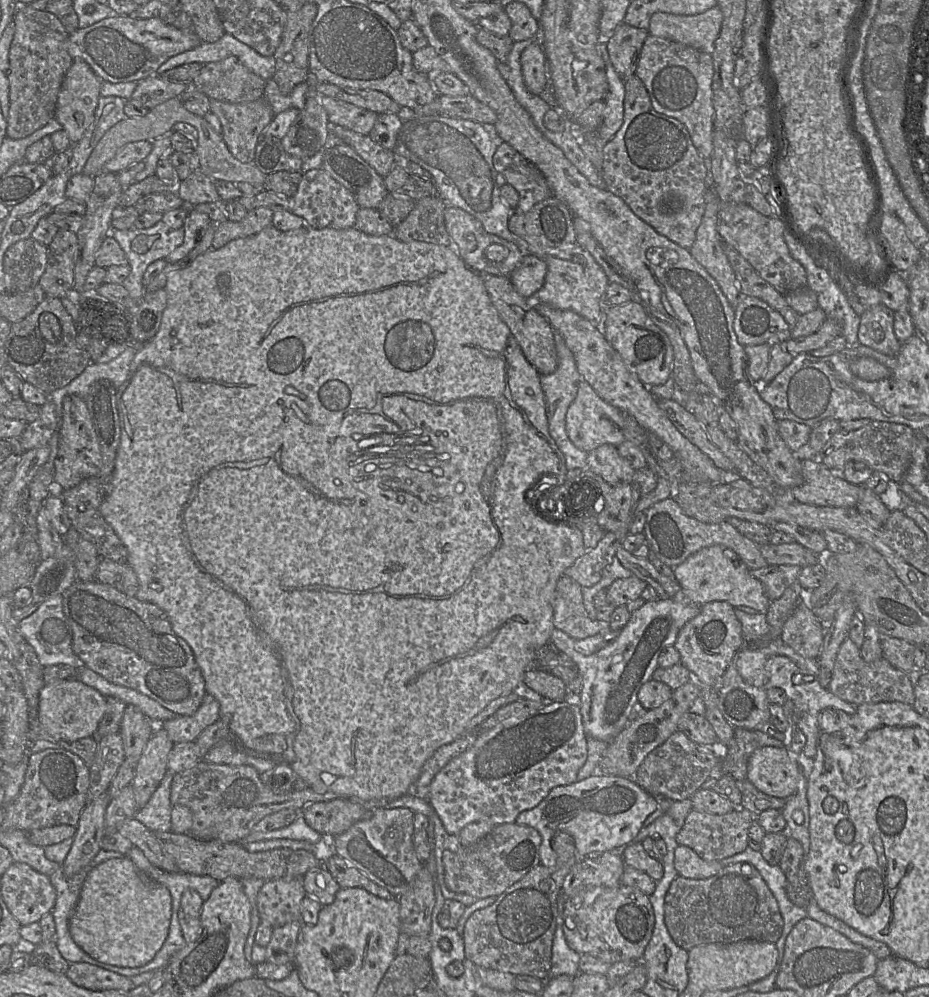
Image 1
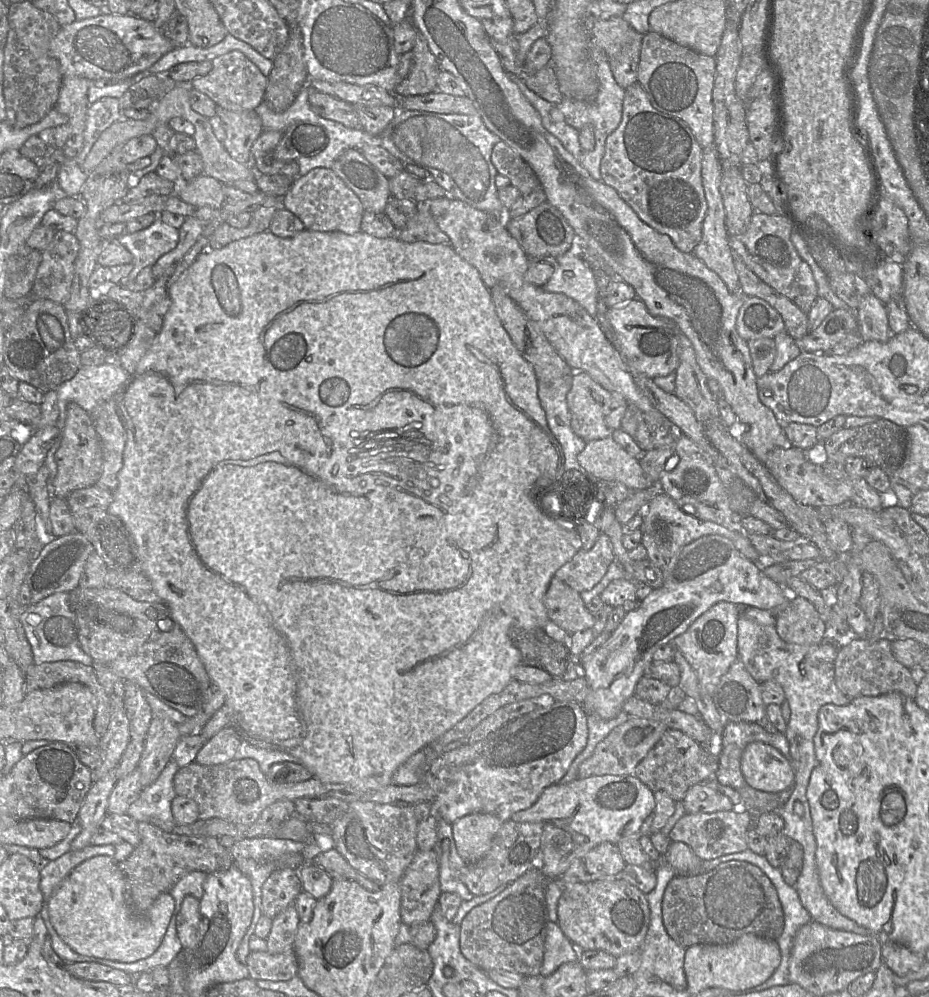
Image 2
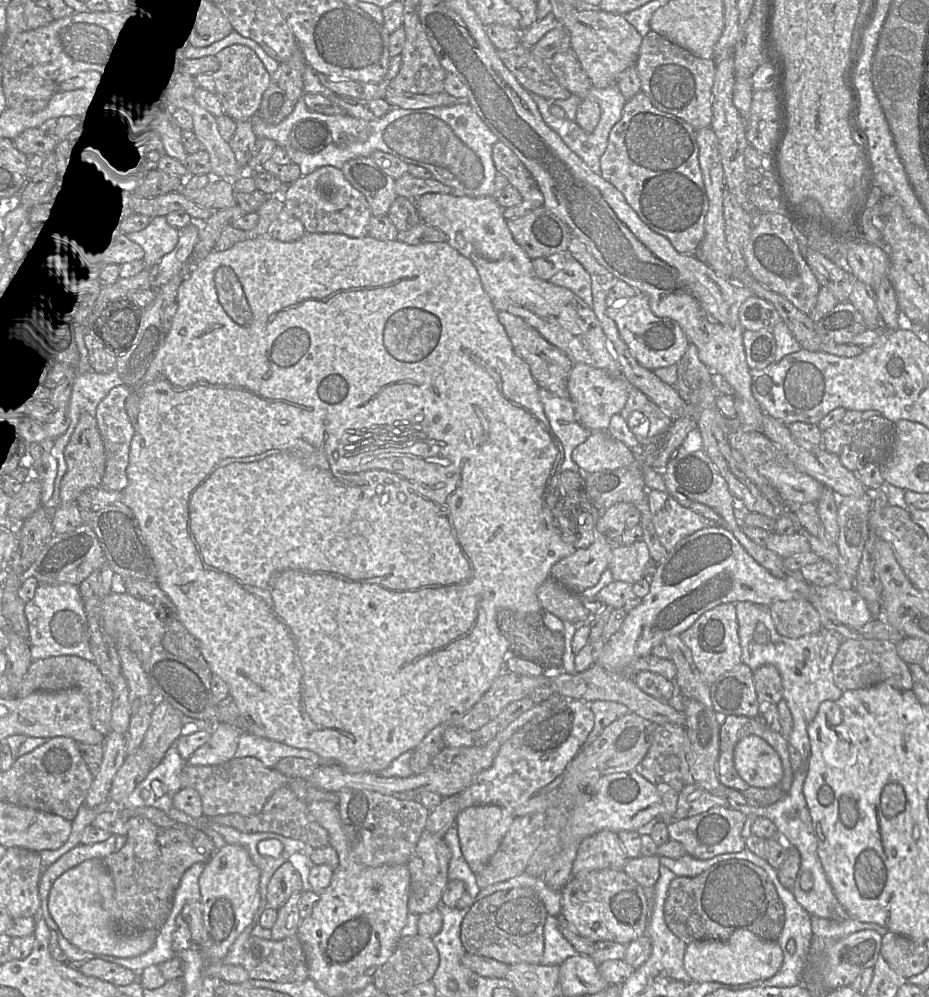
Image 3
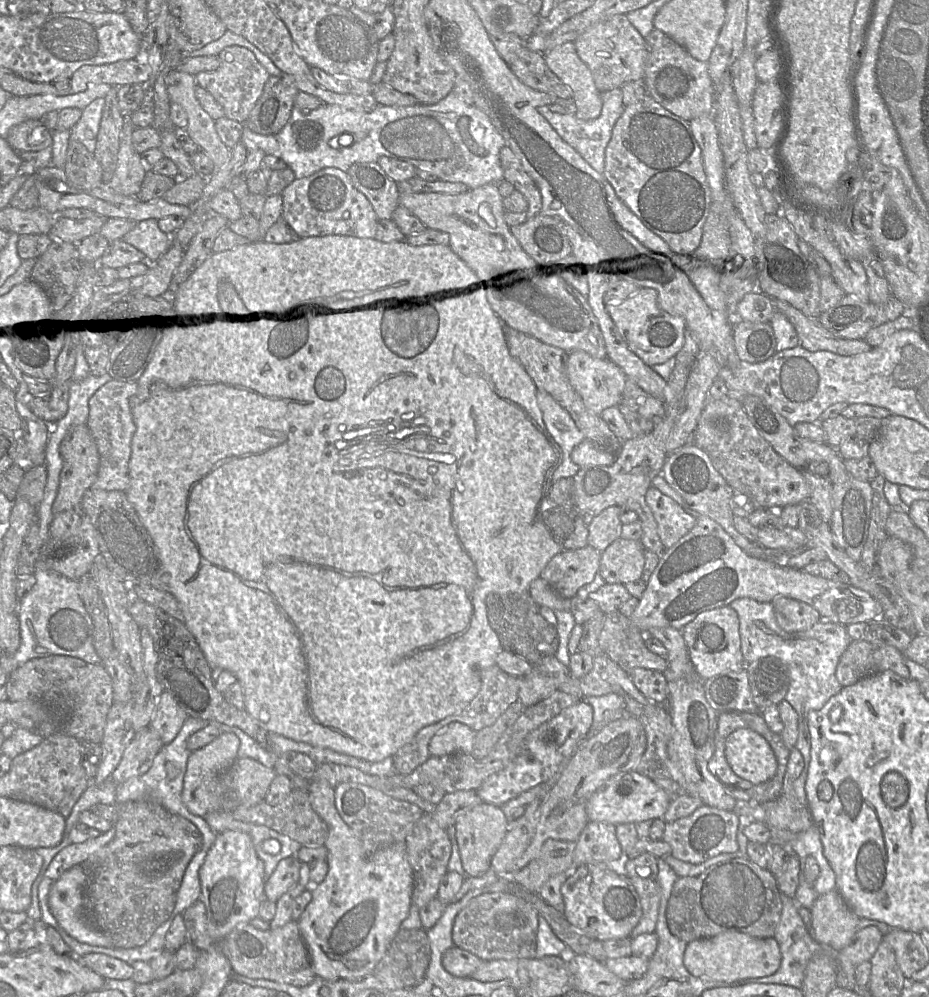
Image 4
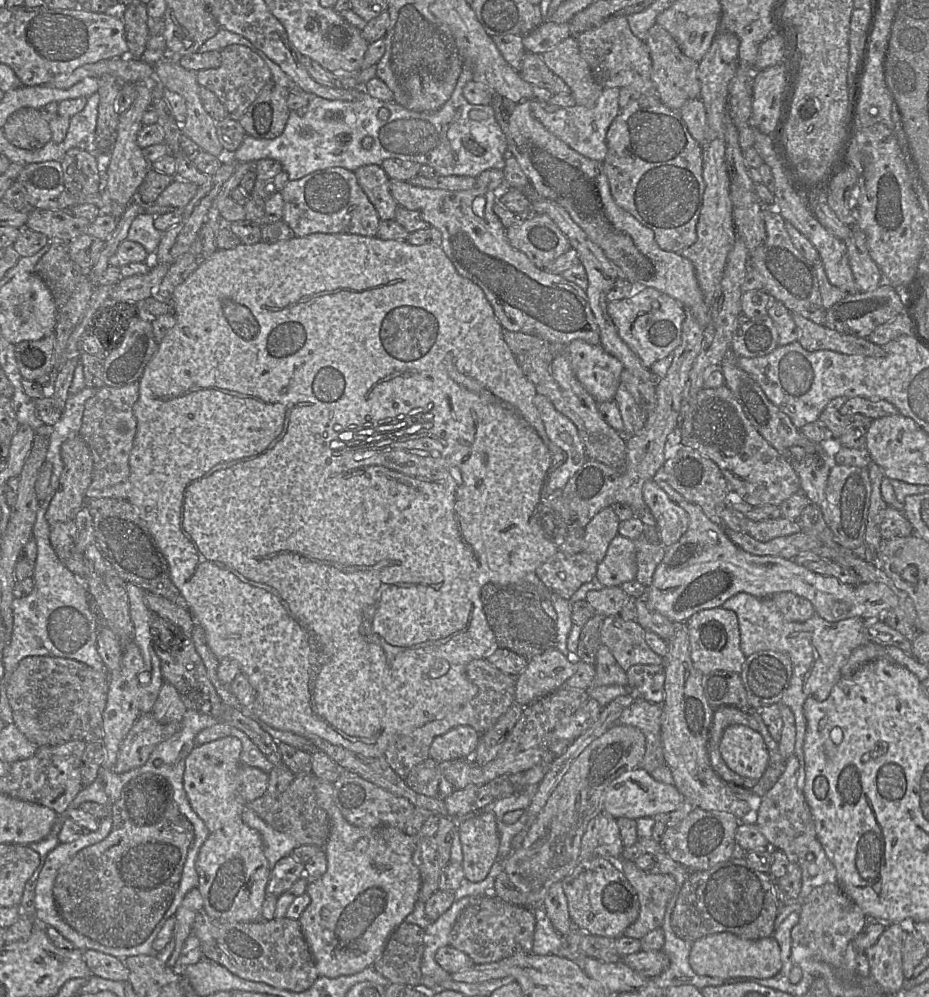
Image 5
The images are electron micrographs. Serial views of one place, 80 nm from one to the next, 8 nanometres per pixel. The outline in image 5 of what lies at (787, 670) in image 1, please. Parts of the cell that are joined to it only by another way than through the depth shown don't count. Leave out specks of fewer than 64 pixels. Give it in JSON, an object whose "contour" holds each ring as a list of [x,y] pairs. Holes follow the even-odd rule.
{"contour":[[[745,592],[734,595],[721,607],[734,611],[738,616],[741,650],[746,658],[764,650],[785,652],[790,656],[793,674],[790,686],[779,704],[788,706],[795,716],[794,754],[800,759],[800,764],[805,764],[803,745],[807,720],[804,715],[804,703],[810,696],[818,701],[824,701],[829,697],[833,687],[842,678],[841,669],[852,652],[869,642],[863,631],[865,620],[852,617],[838,622],[829,622],[816,613],[807,621],[790,622],[784,618],[772,598],[759,599]]]}

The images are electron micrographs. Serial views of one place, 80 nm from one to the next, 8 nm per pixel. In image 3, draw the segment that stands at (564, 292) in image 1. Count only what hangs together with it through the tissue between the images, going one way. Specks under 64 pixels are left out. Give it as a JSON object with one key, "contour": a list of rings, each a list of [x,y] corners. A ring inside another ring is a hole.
{"contour":[[[572,256],[567,259],[565,267],[551,277],[551,283],[571,290],[592,308],[593,298],[590,274]]]}

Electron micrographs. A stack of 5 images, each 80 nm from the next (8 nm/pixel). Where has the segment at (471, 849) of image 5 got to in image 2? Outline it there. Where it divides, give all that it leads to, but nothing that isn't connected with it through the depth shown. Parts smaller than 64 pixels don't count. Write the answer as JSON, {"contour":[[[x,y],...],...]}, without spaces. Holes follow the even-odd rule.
{"contour":[[[489,813],[468,814],[453,823],[456,848],[466,863],[479,861],[489,851],[502,824],[502,820]]]}

